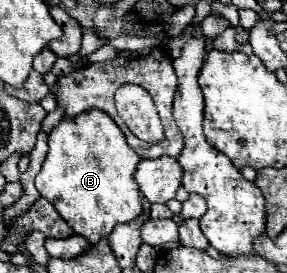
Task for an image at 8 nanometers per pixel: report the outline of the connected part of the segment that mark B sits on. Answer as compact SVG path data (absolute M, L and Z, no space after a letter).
M95 109L73 119L63 119L49 133L49 153L35 177L35 187L41 197L55 205L77 235L95 245L115 225L129 223L143 213L141 191L133 181L139 161L141 157L131 151L113 119Z

